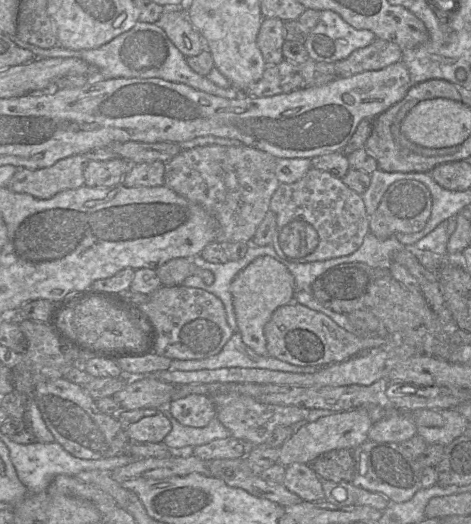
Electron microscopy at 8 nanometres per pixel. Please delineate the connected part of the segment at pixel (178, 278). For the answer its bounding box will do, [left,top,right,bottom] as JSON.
[156,258,214,287]

